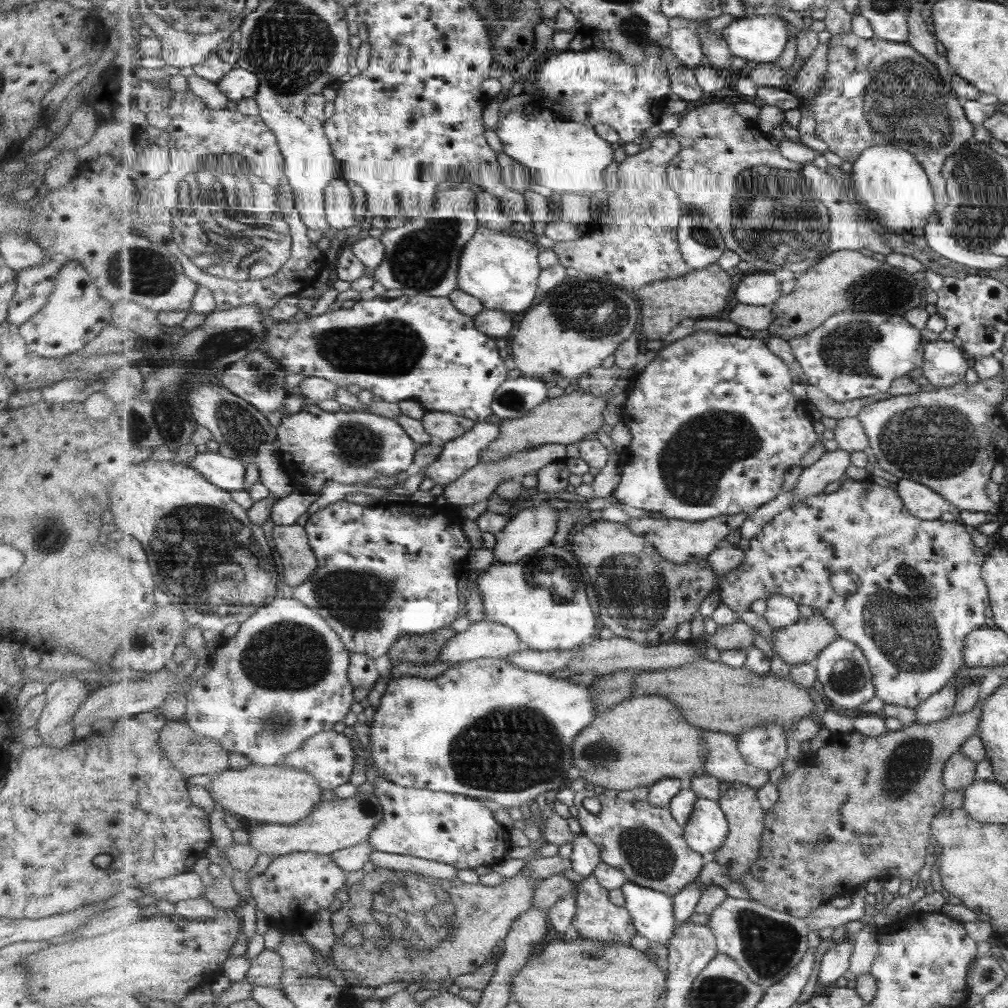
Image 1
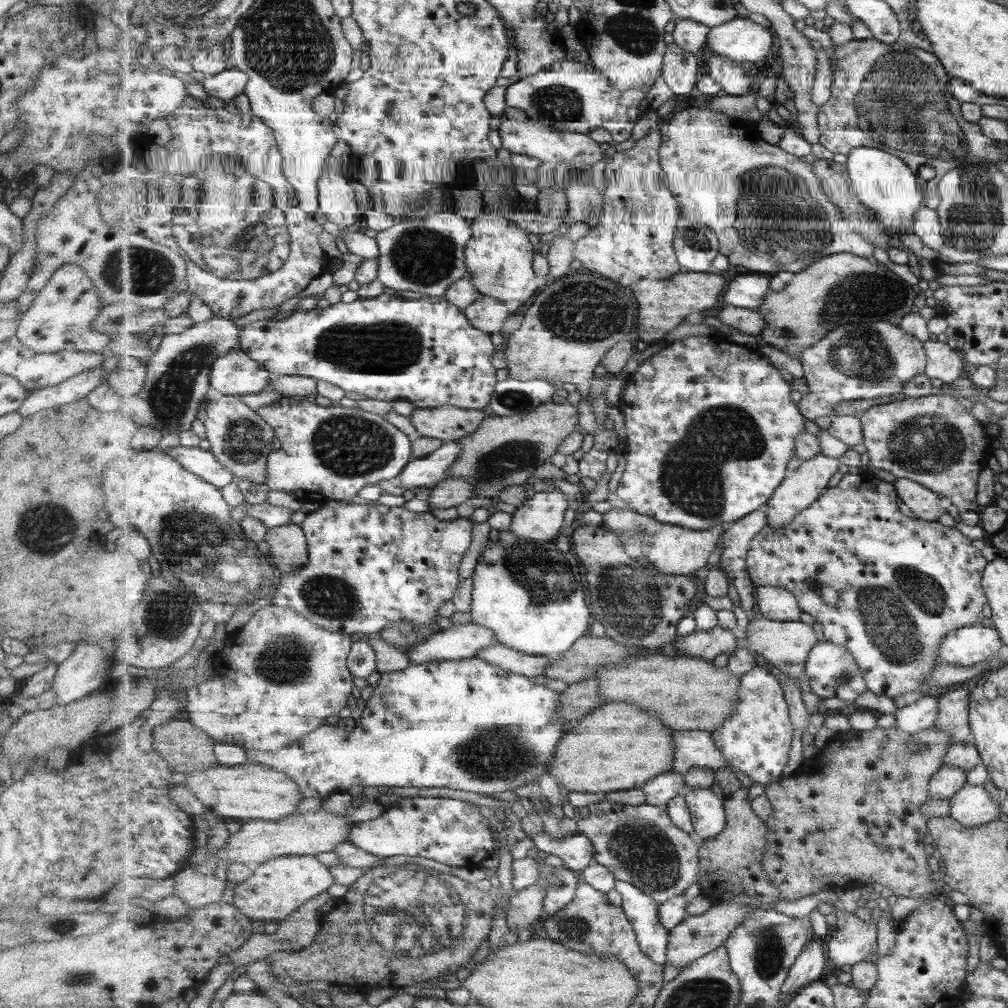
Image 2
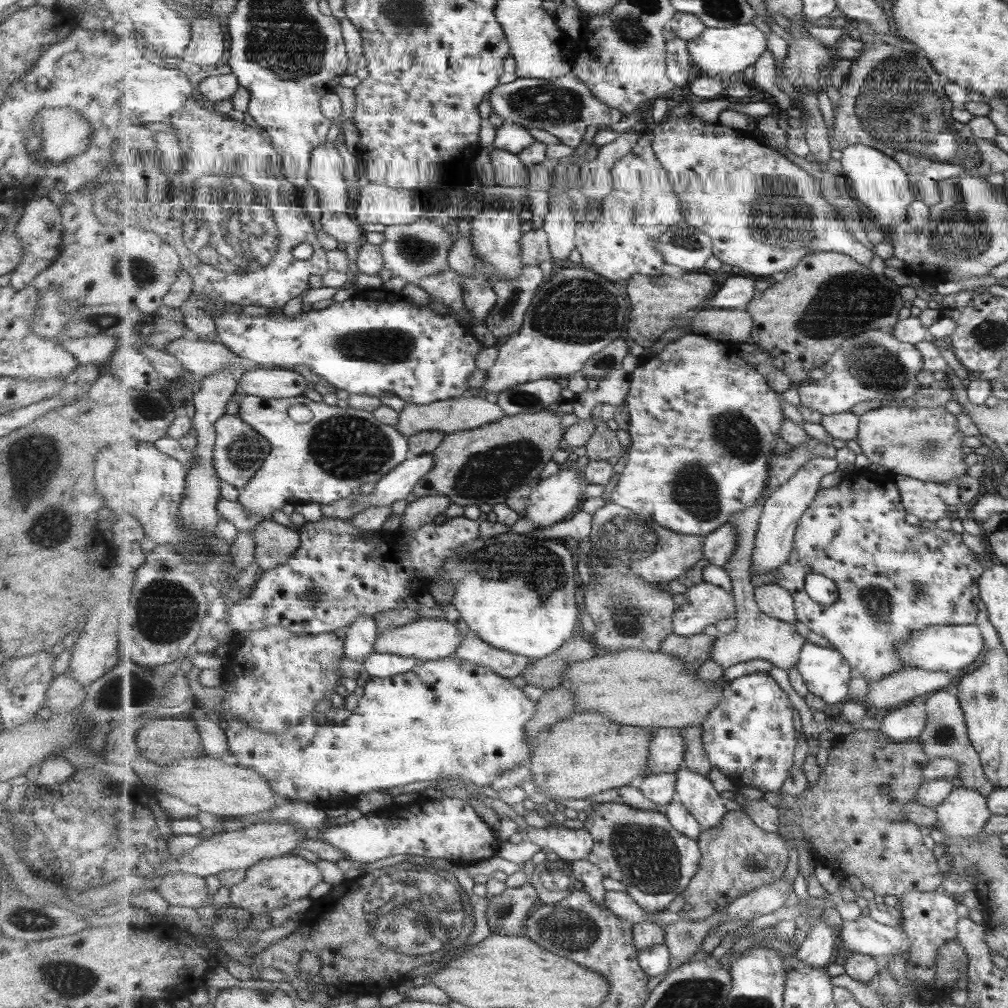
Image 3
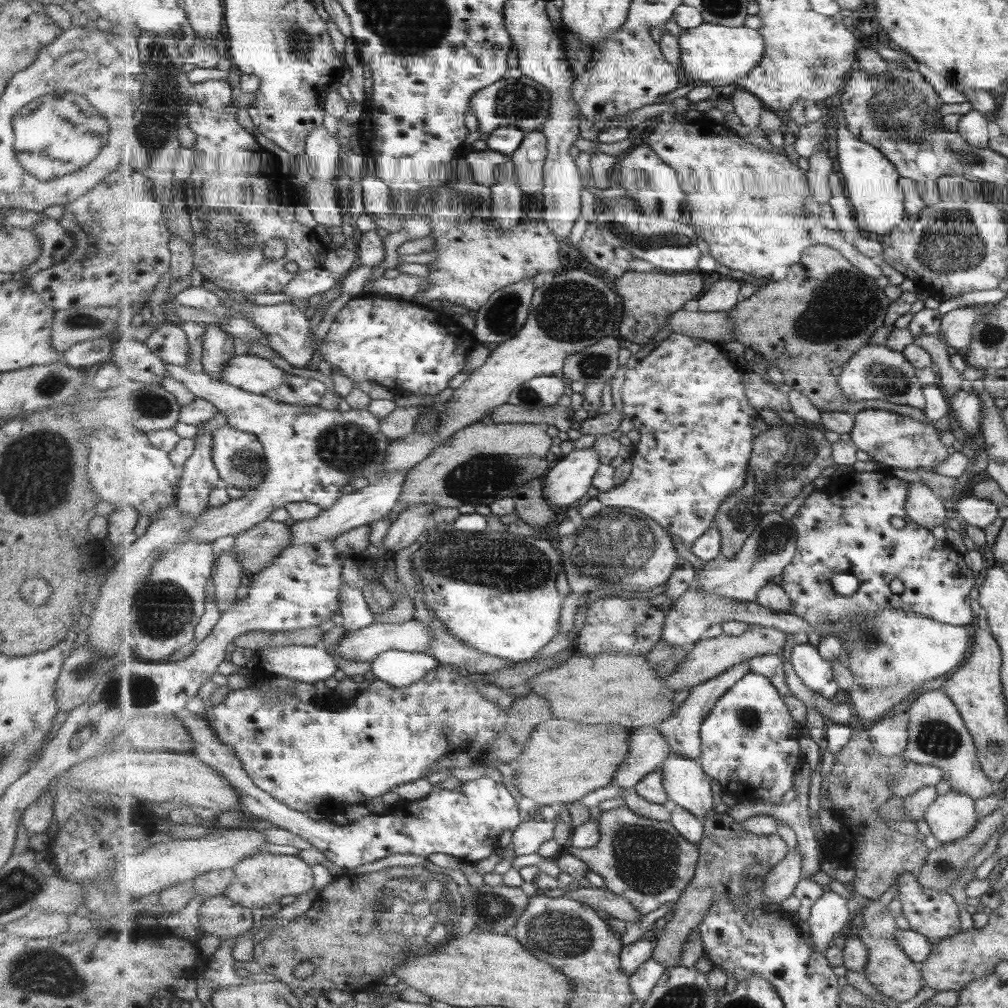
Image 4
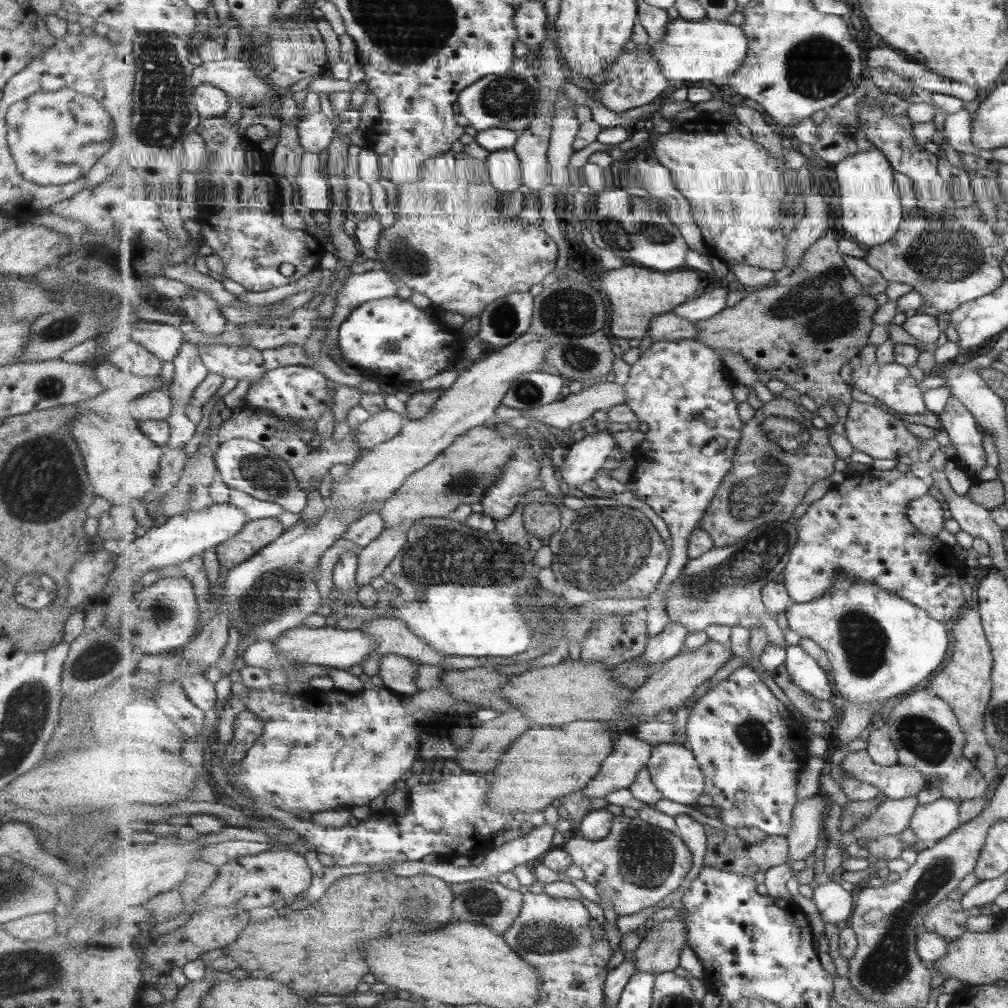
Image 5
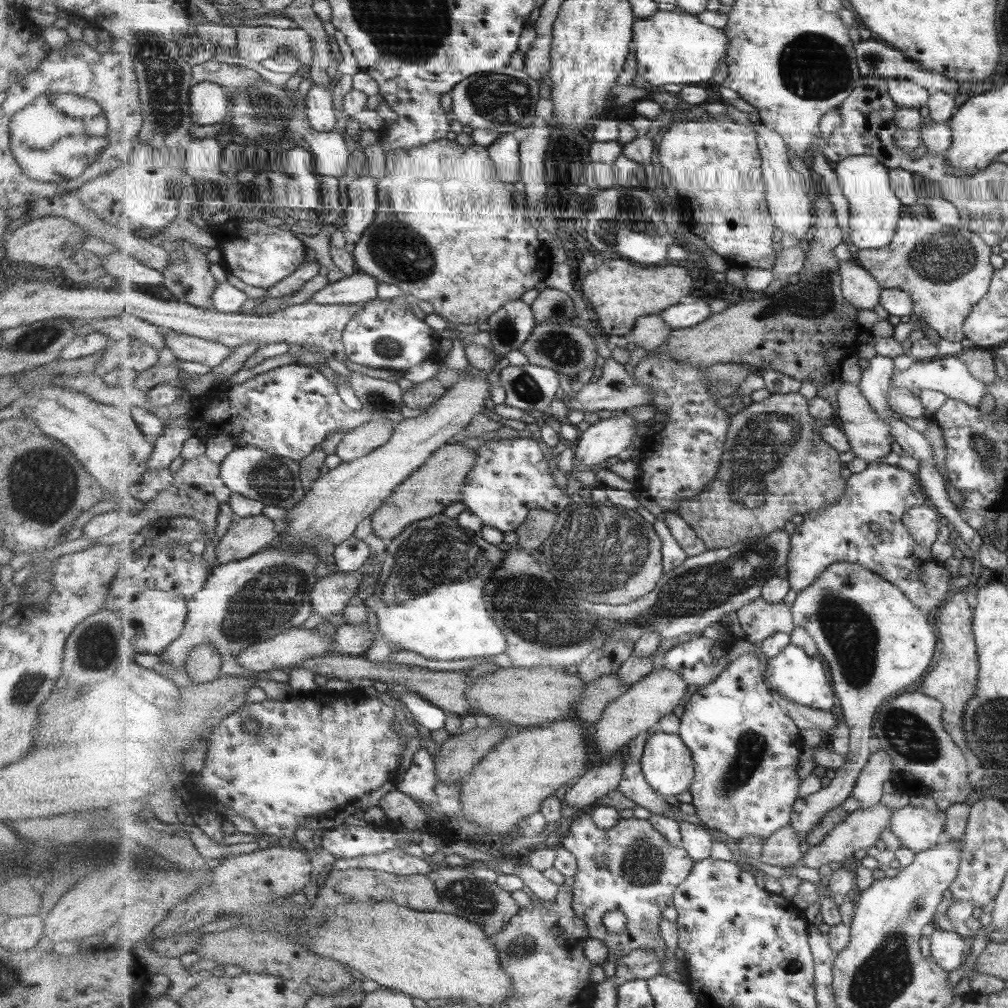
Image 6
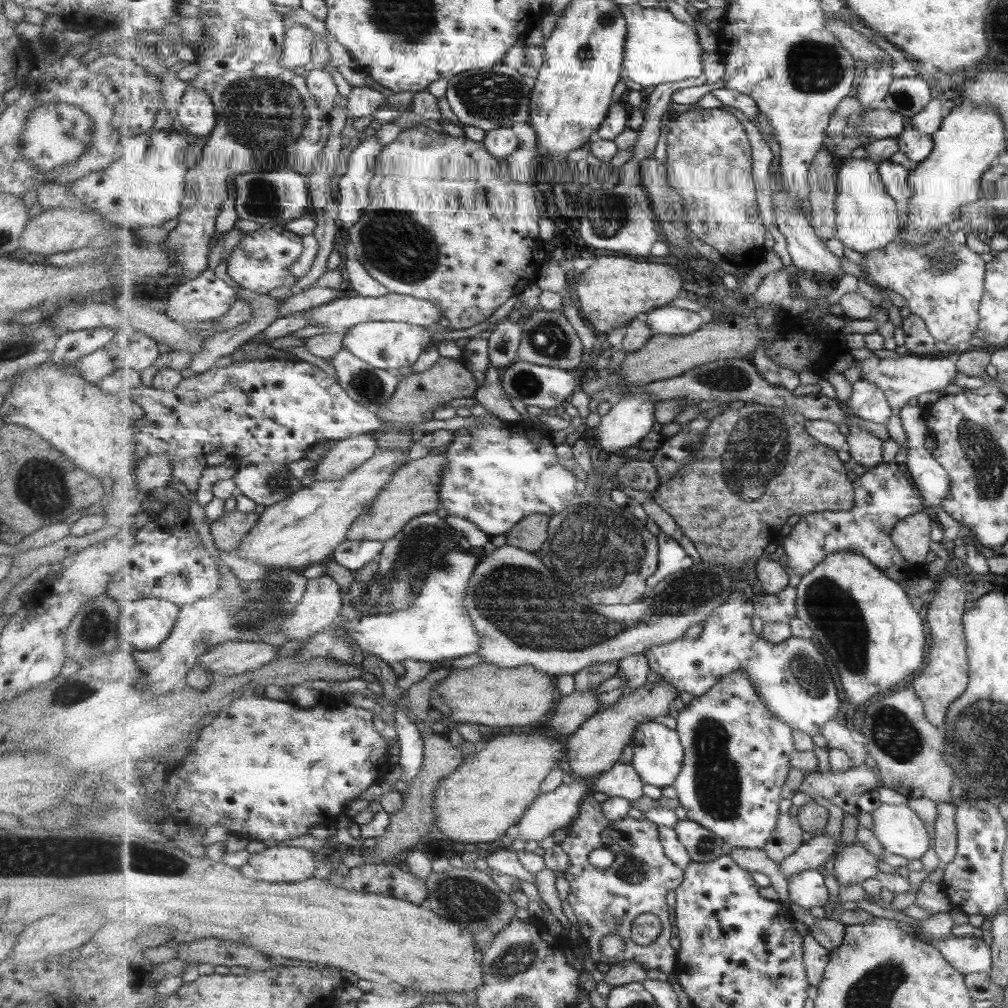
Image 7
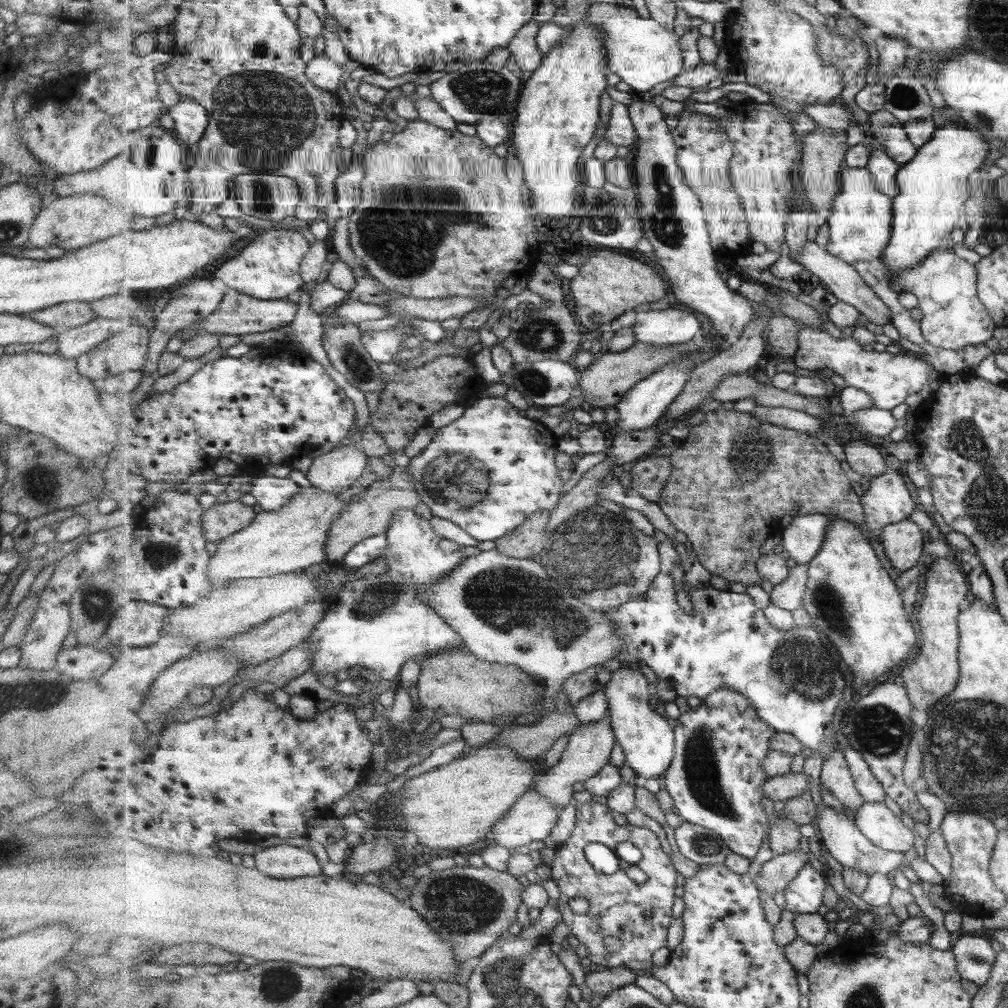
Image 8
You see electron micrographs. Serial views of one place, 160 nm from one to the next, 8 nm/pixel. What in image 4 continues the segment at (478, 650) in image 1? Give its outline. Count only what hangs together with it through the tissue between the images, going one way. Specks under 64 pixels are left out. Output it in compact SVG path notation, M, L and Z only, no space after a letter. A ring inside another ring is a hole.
M414 619L403 622L402 624L371 624L367 628L361 628L361 630L355 630L355 632L345 632L343 638L335 646L334 652L329 652L329 655L333 656L336 660L339 658L353 662L368 662L373 664L381 654L387 653L391 650L401 650L403 652L429 652L429 646L431 646L431 640L433 635L431 631Z

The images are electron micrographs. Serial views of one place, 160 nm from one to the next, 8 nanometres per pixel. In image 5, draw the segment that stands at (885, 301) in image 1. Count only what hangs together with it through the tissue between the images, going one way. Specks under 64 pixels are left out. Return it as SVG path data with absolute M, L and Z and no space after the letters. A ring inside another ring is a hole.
M829 232L823 235L813 246L805 253L804 259L800 262L797 268L791 273L792 281L785 288L765 287L758 291L749 290L744 298L742 298L737 304L733 307L727 308L725 311L721 311L717 316L708 318L704 321L699 321L696 323L698 328L698 335L696 340L701 341L703 344L709 345L713 350L719 354L721 357L728 350L735 352L735 354L741 354L749 362L754 362L759 368L763 368L765 371L770 372L775 379L781 380L785 384L794 386L801 394L809 396L818 407L820 406L830 406L833 407L837 402L841 402L845 406L848 406L854 401L853 400L853 388L849 386L842 379L841 371L845 366L845 363L848 363L855 357L859 356L859 352L867 346L867 340L869 340L869 332L873 330L873 314L877 312L879 304L877 300L869 293L865 292L865 289L861 287L861 283L857 281L857 278L853 277L853 273L849 270L847 264L844 261L844 254L840 251L840 233L838 232Z

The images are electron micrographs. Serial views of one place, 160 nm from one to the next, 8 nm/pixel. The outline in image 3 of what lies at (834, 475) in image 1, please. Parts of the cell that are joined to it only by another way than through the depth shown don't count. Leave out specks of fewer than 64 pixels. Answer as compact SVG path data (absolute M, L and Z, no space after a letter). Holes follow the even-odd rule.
M824 456L814 458L768 498L756 534L757 542L752 556L752 574L772 572L791 558L799 521L805 514L806 508L809 508L819 490L822 489L823 476L833 474L835 470L839 470L839 461L836 458L825 458Z

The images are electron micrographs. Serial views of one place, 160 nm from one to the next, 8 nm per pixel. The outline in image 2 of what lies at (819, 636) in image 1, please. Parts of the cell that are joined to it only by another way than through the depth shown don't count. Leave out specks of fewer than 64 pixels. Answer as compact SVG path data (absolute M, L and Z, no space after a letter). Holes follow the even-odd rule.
M760 613L753 617L747 627L747 638L740 638L740 647L745 646L749 653L763 657L765 662L775 666L791 679L800 679L806 674L809 654L819 644L819 638L812 626L803 622L781 622L767 620Z

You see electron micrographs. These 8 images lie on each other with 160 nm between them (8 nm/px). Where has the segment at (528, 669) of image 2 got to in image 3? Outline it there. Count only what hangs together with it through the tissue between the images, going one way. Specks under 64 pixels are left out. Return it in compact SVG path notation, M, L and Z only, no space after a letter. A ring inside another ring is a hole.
M452 602L448 604L436 603L436 605L445 611L445 619L461 631L463 642L457 648L455 657L490 668L505 679L521 676L527 666L532 663L533 660L525 656L495 648L481 640L477 633L473 632L469 625L463 621L463 615Z

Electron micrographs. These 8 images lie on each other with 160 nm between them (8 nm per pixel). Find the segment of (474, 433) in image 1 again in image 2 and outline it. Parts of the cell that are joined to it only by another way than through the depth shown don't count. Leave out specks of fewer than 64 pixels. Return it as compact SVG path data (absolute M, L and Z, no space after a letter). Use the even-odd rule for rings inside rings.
M447 441L429 456L411 459L404 471L395 480L403 490L417 492L422 487L435 488L448 478L448 468L457 460L462 446L455 441Z

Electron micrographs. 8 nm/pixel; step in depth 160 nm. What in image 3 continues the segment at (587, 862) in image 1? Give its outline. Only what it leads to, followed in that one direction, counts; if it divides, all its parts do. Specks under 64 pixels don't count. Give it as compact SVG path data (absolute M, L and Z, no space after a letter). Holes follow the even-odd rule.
M555 824L545 828L528 826L525 840L537 844L544 852L555 852L560 860L569 864L587 859L595 844L594 836L587 829L570 829Z

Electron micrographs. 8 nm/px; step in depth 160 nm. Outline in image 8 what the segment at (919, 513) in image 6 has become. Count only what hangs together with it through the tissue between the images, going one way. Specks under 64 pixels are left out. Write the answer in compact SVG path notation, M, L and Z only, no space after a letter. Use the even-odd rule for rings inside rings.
M911 519L884 528L882 544L893 574L907 572L919 562L923 556L923 540L921 528Z

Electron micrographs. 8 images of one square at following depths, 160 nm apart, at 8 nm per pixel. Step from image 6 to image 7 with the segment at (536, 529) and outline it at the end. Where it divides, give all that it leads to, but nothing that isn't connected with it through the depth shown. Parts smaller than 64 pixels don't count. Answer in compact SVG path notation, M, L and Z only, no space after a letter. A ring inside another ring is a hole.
M546 514L524 518L505 535L506 544L538 554L547 542L551 519Z

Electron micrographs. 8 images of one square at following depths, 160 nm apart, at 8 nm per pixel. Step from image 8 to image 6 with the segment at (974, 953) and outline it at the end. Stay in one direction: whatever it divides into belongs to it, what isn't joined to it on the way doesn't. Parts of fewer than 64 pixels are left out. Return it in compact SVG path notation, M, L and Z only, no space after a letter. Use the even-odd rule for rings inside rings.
M934 930L927 937L931 958L947 972L959 968L961 955L965 954L965 941L953 931Z

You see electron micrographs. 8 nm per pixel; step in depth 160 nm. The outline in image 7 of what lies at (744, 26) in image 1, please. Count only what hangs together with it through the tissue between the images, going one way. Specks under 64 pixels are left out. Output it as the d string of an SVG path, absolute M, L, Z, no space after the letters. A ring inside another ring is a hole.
M637 3L622 4L618 7L628 24L623 66L625 75L632 81L650 89L703 75L704 52L694 26L680 22L671 12L660 7L644 8Z

